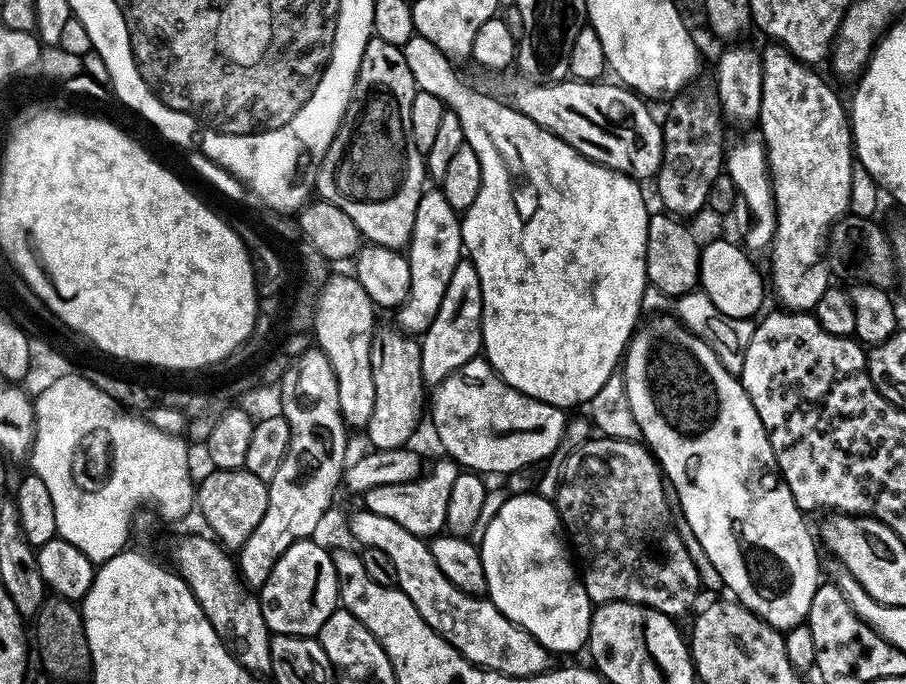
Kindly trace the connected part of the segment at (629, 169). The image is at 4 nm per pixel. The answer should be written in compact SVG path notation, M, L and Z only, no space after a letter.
M565 78L556 84L520 82L512 92L510 103L526 118L538 122L574 150L596 164L620 172L637 182L651 181L664 153L664 130L659 119L652 117L645 97L619 82L604 84L591 80Z

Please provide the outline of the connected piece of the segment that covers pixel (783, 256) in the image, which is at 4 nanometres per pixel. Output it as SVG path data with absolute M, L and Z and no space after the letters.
M772 42L767 45L768 49L760 52L760 62L762 64L762 110L758 121L758 135L764 141L764 149L766 150L766 158L768 159L768 174L772 178L772 197L774 198L774 206L776 207L776 229L772 235L770 245L770 253L772 252L772 282L770 278L770 288L776 291L776 296L781 300L785 309L793 312L811 313L816 307L818 298L822 298L822 294L826 294L826 290L830 286L830 264L826 259L826 249L830 244L830 236L832 227L849 215L851 206L851 180L854 169L854 149L852 147L852 125L850 123L850 112L840 101L840 96L819 76L815 67L803 64L802 61L796 60L787 50L780 44Z

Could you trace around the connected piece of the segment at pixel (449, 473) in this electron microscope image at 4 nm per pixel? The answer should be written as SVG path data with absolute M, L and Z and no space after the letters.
M441 459L429 472L427 469L415 480L390 486L374 486L374 490L363 493L363 507L374 514L382 514L382 518L398 522L398 526L410 530L410 534L415 536L431 538L441 535L445 531L446 506L450 506L450 490L454 486L454 478L458 478L461 471L455 460Z

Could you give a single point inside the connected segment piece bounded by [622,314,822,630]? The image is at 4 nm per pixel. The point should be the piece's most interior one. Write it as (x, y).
(696, 419)

